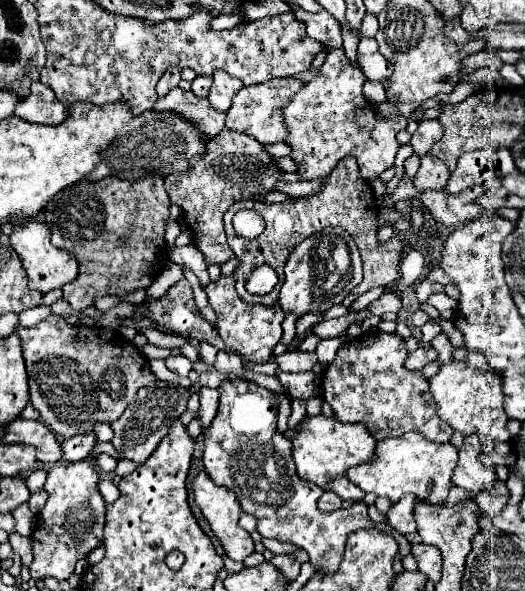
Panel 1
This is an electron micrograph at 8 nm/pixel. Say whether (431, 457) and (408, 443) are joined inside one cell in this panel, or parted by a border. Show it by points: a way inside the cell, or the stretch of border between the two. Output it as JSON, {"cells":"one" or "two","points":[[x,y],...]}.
{"cells":"one","points":[[417,464]]}

